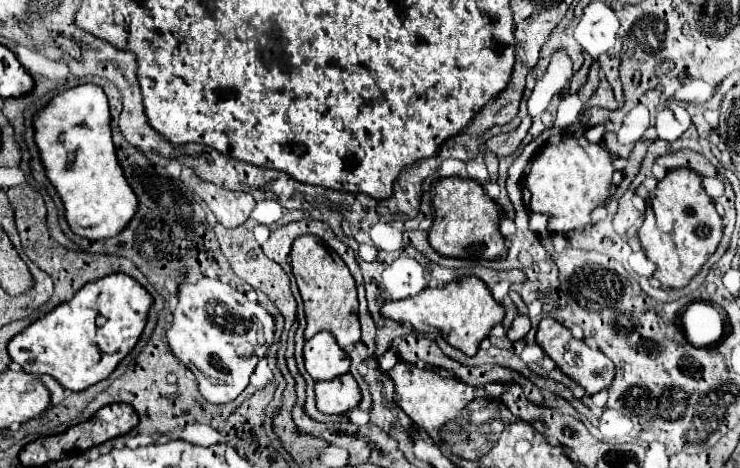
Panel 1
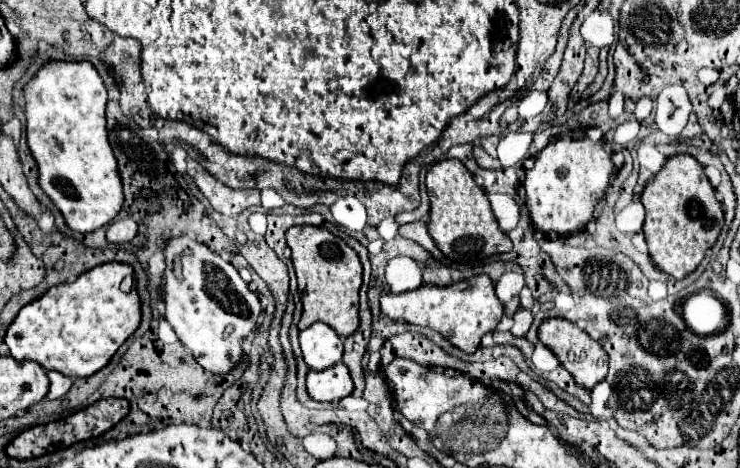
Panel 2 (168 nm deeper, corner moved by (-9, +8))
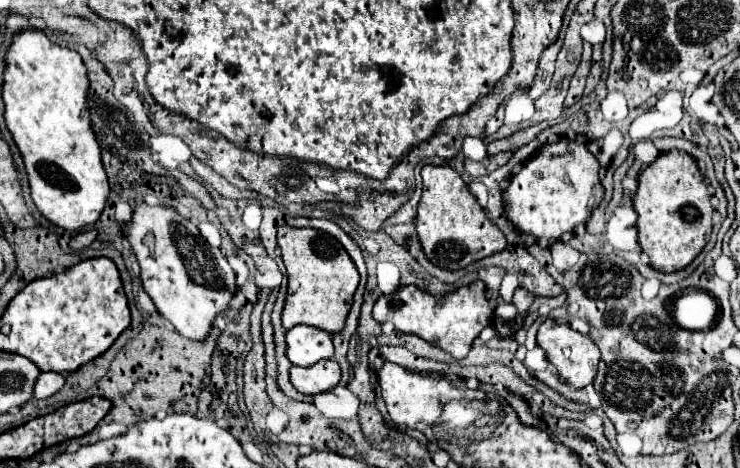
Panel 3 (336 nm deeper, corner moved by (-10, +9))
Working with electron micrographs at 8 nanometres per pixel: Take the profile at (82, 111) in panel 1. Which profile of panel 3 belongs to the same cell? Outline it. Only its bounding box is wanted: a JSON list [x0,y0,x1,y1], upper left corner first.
[3,30,111,232]

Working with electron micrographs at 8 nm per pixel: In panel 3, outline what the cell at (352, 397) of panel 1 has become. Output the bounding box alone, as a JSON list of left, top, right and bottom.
[291,360,341,396]

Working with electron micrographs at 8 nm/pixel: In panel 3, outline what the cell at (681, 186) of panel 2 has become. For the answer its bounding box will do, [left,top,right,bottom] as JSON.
[633,150,711,272]

